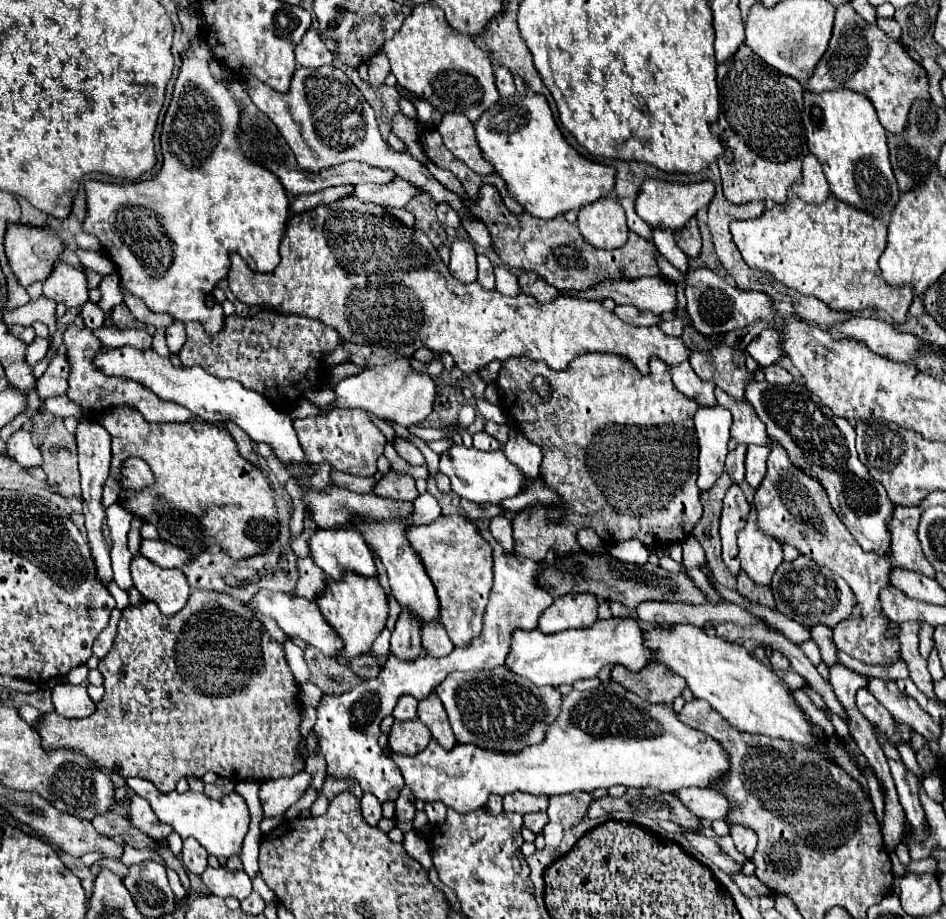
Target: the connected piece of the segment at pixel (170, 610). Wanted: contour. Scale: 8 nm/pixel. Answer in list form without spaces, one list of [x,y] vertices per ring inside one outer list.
[[[142,555],[132,559],[130,569],[134,587],[144,599],[154,601],[166,617],[176,615],[186,605],[190,587],[180,569],[162,569]]]

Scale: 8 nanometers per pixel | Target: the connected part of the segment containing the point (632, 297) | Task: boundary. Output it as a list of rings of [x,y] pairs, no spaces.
[[[642,277],[636,281],[622,283],[602,283],[602,287],[592,287],[590,291],[576,293],[582,299],[606,299],[612,297],[618,305],[634,305],[642,311],[662,315],[664,311],[674,311],[678,307],[674,283],[664,277]]]

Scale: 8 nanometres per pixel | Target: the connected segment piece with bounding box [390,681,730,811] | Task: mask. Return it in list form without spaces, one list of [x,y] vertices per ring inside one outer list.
[[[614,681],[600,683],[600,687],[594,691],[572,691],[570,695],[566,695],[562,701],[562,711],[556,723],[548,729],[544,743],[526,747],[526,751],[518,755],[486,751],[470,743],[456,745],[452,751],[446,751],[438,745],[436,739],[432,739],[428,747],[416,755],[407,757],[392,753],[390,757],[394,759],[394,763],[398,763],[404,781],[412,789],[416,799],[424,799],[426,803],[442,801],[446,807],[454,807],[456,811],[474,811],[474,807],[482,807],[492,793],[504,797],[506,793],[518,789],[534,795],[544,793],[550,797],[574,791],[610,789],[614,785],[678,791],[682,787],[722,785],[724,775],[730,773],[730,755],[716,739],[684,725],[670,705],[646,703]]]

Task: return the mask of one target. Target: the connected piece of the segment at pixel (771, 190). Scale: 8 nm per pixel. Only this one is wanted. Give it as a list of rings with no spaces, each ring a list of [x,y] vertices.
[[[748,45],[732,55],[732,59],[718,63],[718,91],[720,115],[714,129],[722,141],[724,157],[720,157],[720,179],[728,201],[740,205],[752,199],[774,199],[778,203],[788,199],[788,187],[802,177],[802,161],[806,157],[806,135],[802,127],[802,85],[770,65],[766,65]]]

